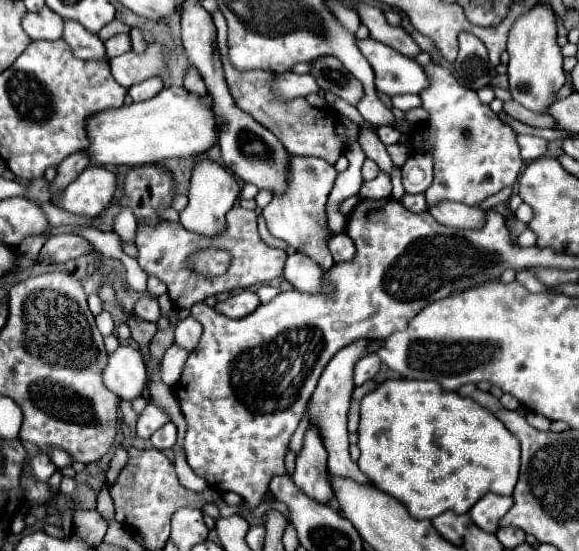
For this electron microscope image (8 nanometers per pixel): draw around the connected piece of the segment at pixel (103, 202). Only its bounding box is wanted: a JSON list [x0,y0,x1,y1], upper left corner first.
[57,165,117,217]

